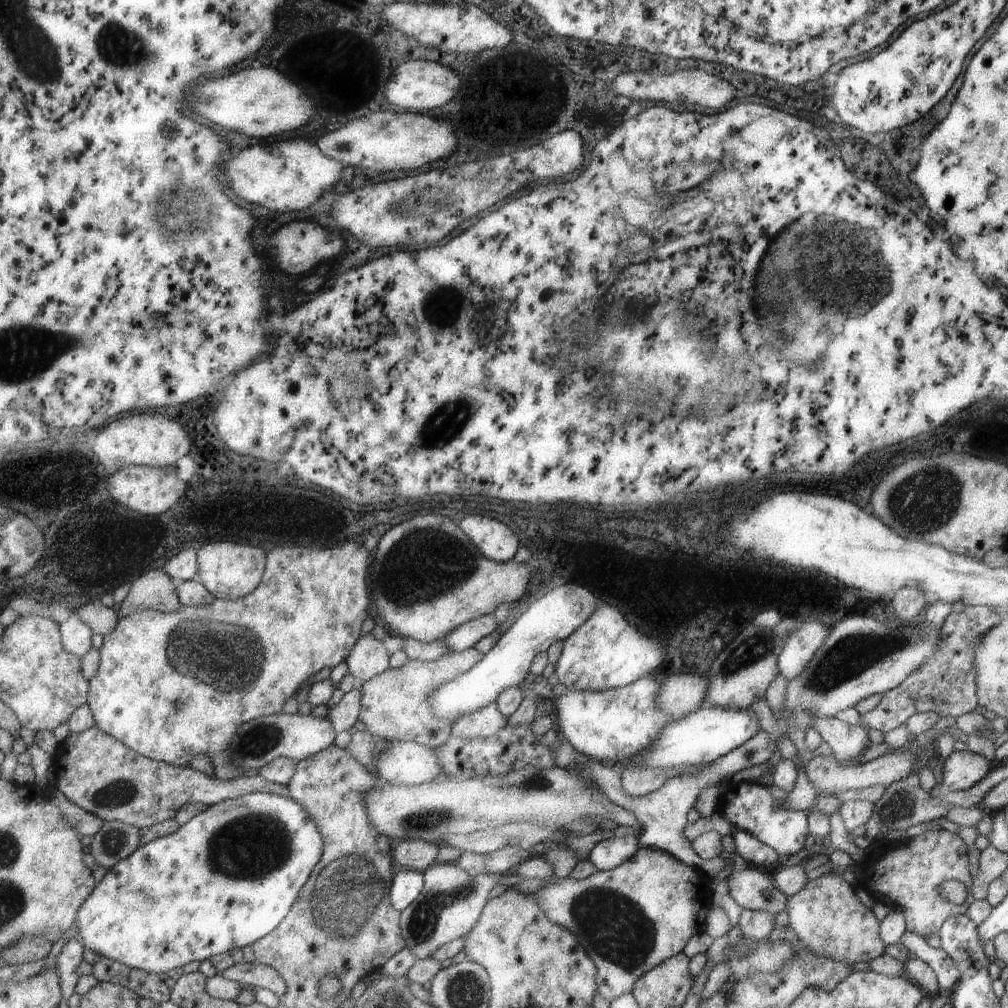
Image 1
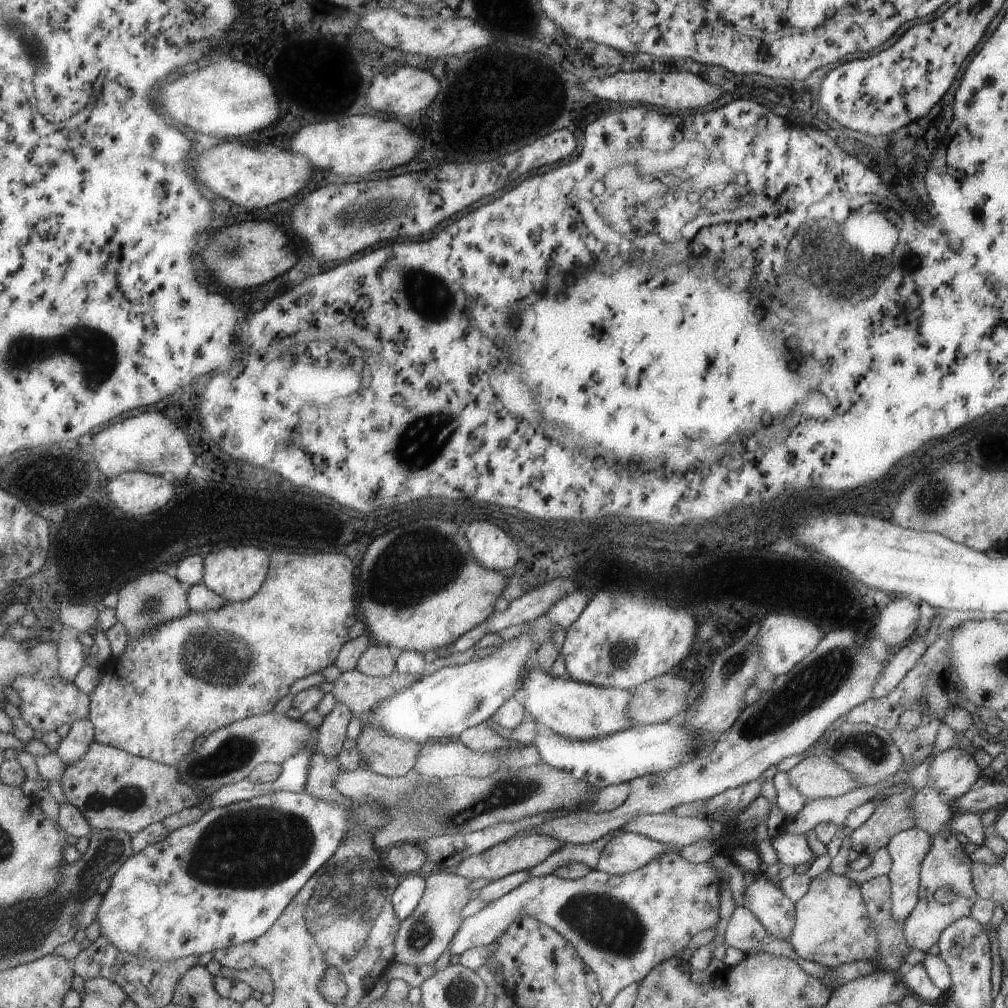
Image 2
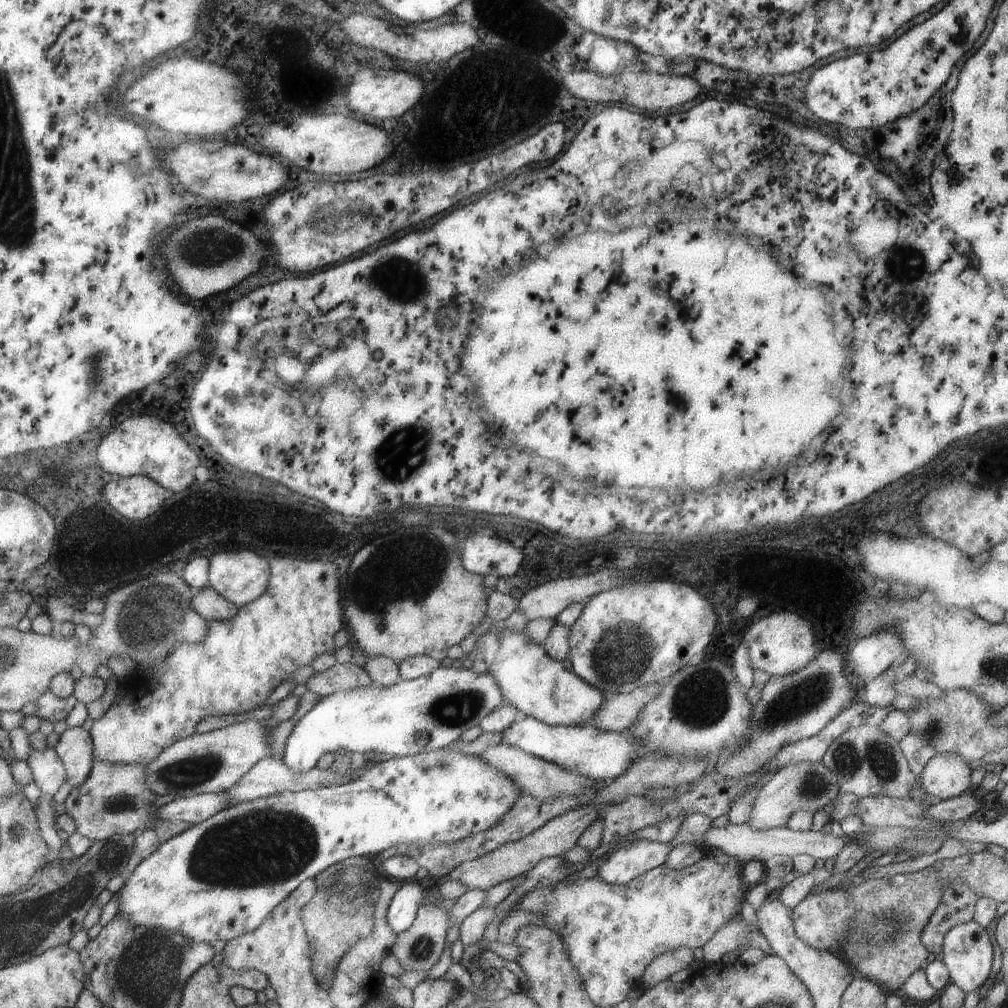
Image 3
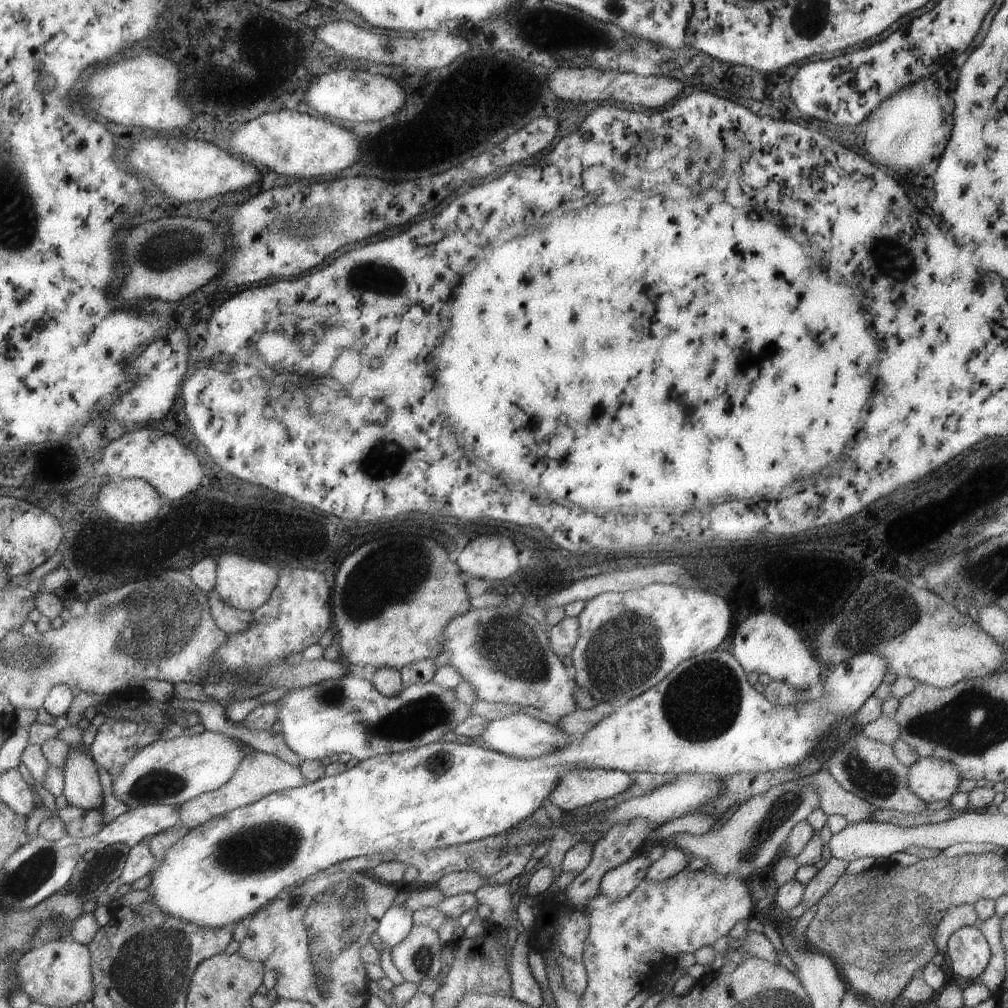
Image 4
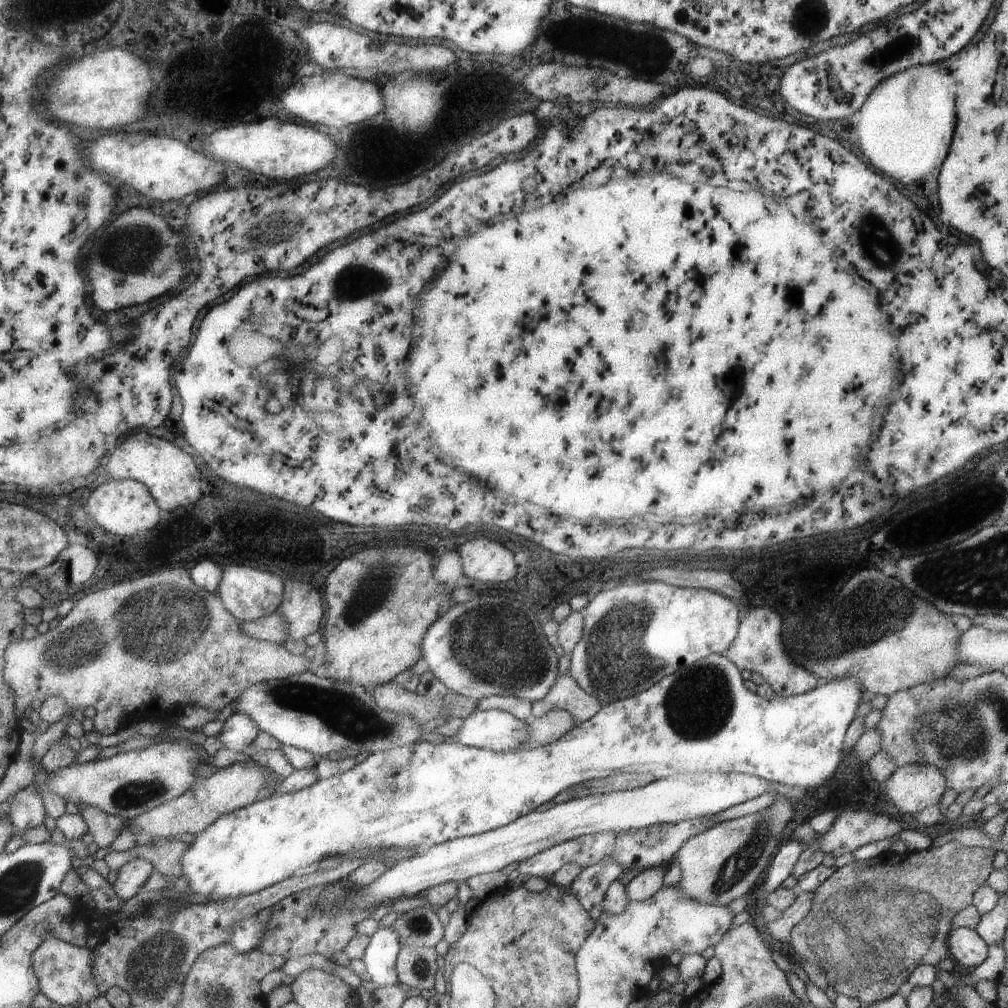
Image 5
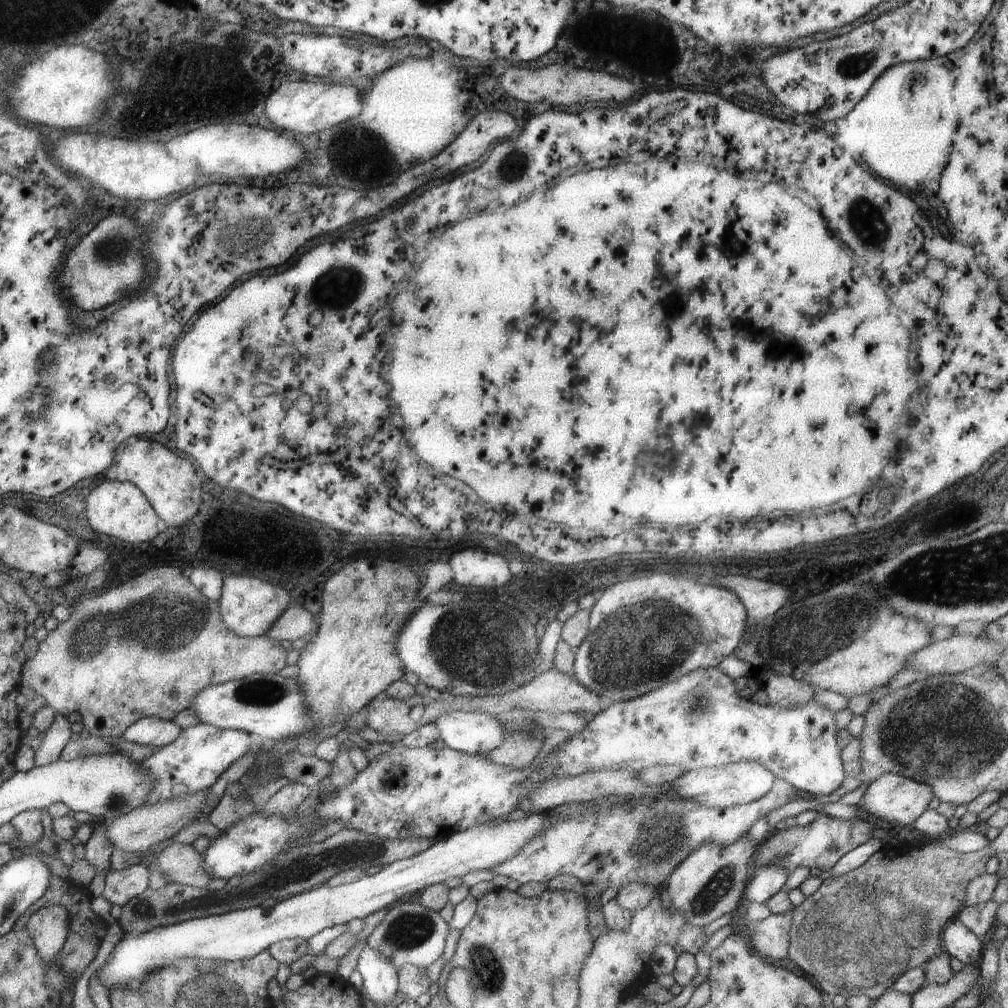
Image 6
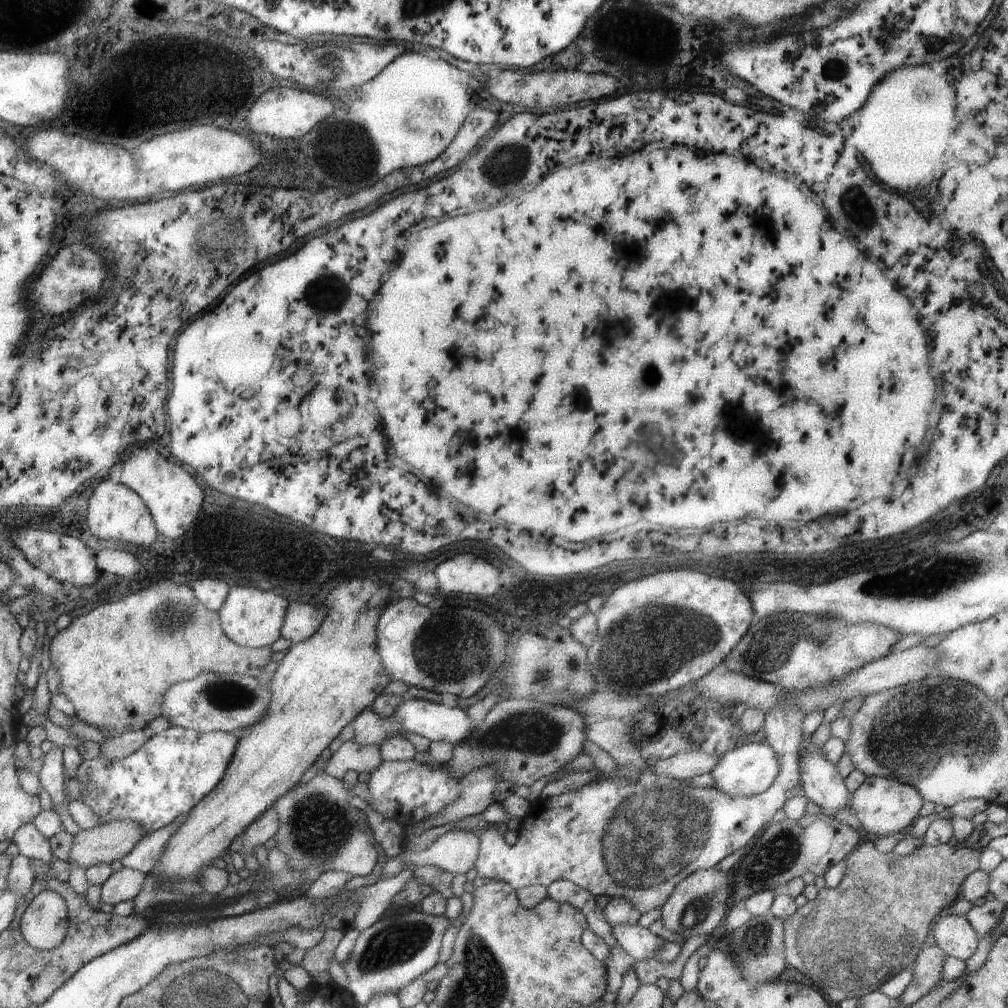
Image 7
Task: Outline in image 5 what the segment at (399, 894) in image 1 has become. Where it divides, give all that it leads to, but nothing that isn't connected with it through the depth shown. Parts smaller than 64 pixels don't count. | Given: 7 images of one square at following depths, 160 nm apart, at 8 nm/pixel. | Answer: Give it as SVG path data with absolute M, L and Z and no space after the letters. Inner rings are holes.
M391 926L377 928L370 937L361 960L375 986L391 986L397 982L395 963L400 947L400 936Z

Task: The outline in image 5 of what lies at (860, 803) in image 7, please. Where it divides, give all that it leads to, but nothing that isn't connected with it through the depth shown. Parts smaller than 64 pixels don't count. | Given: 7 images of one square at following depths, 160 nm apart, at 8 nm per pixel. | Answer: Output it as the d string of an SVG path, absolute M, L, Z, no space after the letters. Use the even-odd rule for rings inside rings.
M911 763L901 765L885 779L881 792L887 796L895 808L905 814L913 815L923 808L937 805L941 794L945 792L945 777L937 768L927 763Z

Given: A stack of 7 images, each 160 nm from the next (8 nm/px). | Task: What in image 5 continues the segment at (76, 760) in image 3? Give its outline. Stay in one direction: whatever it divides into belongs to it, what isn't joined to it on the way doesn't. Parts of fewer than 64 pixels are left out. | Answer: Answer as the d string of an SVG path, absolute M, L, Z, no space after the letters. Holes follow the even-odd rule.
M83 805L79 806L79 808L81 809L79 814L87 825L87 830L92 836L92 841L98 847L109 845L117 837L116 832L125 823L118 816L107 814L100 811L97 807Z

